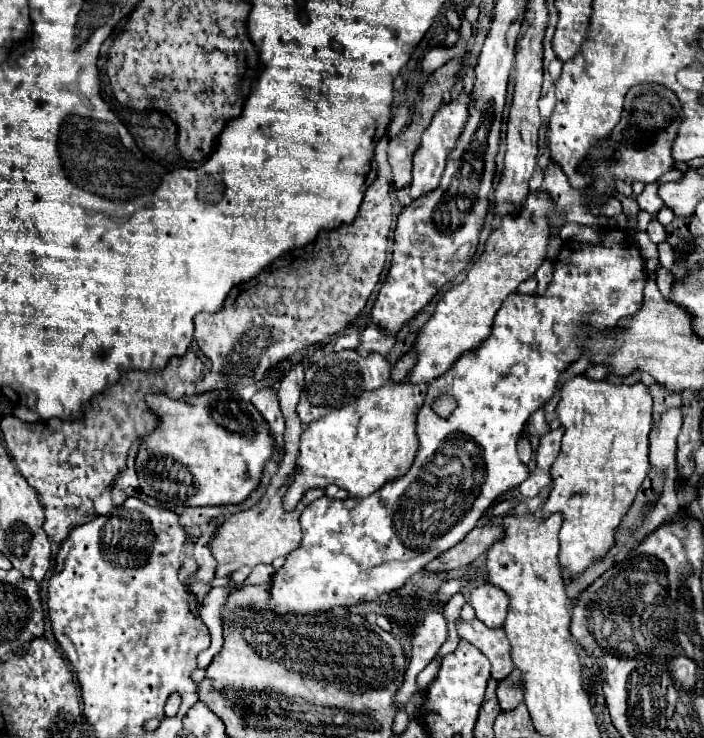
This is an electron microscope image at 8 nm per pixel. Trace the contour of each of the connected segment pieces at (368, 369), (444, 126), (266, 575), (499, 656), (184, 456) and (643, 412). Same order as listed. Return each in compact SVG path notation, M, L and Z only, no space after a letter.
M358 351L328 353L306 369L306 383L304 391L300 393L300 403L296 405L296 413L302 423L312 423L324 417L328 411L356 401L364 391L374 391L382 387L388 375L390 375L390 363L378 353L374 353L374 361L370 357L360 355Z
M460 93L460 99L454 101L454 103L452 101L444 103L438 109L438 113L432 117L428 129L422 133L422 143L414 153L412 183L410 183L410 197L412 199L418 199L420 195L426 195L426 193L434 191L436 185L440 183L440 177L442 177L444 167L446 167L448 153L454 149L454 145L460 137L460 131L462 131L466 119L468 119L468 103L470 103L470 93Z
M258 565L256 569L252 569L252 573L246 577L244 585L252 585L252 583L264 583L272 579L272 571L268 565Z
M478 619L472 621L458 621L456 631L460 639L470 641L474 647L478 647L491 664L491 676L495 679L495 673L510 673L514 669L510 661L510 643L502 629L488 629Z
M206 391L200 395L184 395L172 399L164 393L146 395L148 409L158 415L158 425L150 435L142 437L136 453L136 475L140 489L166 507L206 507L244 501L260 483L262 469L270 459L274 445L266 421L256 407L238 397L234 391Z
M584 375L568 379L560 389L560 403L556 407L558 419L566 433L562 437L562 449L552 465L552 491L542 507L542 517L554 513L562 515L560 527L560 553L558 563L566 579L574 581L594 561L604 559L606 553L616 545L614 533L632 505L636 491L648 475L648 437L652 429L652 397L642 385L612 385L608 381L590 381Z

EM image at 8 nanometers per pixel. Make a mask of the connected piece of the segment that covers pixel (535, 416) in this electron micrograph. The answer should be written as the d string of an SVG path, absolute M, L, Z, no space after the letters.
M544 409L534 411L534 413L532 413L532 419L528 419L526 427L528 427L528 433L530 433L530 435L540 435L540 437L546 435L546 433L550 431L550 427L548 427L548 423L546 423L546 419L544 419Z

